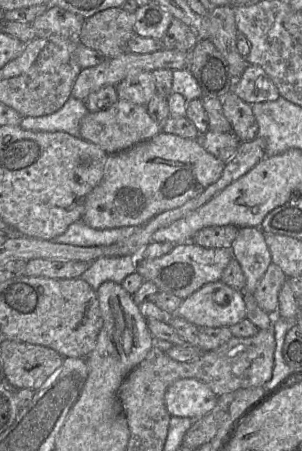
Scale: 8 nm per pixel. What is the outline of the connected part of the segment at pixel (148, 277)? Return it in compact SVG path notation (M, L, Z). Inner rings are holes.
M189 241L180 243L167 254L149 259L137 259L137 272L145 281L152 282L159 292L173 294L185 299L205 284L220 281L222 273L233 258L231 249L204 248Z

